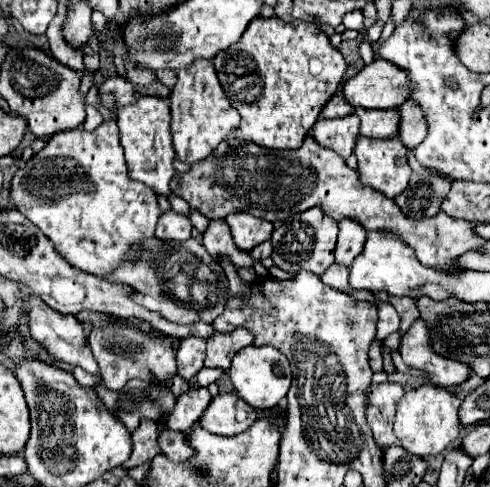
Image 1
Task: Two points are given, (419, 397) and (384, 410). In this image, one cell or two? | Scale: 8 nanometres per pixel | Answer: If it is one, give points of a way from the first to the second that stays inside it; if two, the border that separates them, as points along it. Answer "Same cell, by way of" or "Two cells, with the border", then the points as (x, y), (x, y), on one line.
Two cells, with the border (401, 445), (400, 439), (397, 439), (396, 433), (394, 432), (393, 421), (396, 413), (397, 403), (400, 401), (400, 398), (404, 396), (405, 392)

